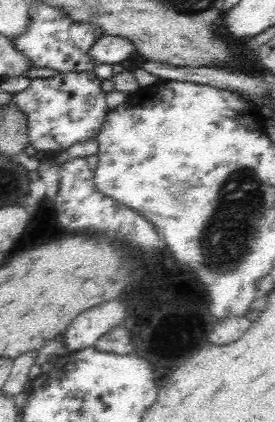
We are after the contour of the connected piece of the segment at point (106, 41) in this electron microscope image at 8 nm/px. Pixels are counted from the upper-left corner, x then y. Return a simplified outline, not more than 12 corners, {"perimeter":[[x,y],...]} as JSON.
{"perimeter":[[102,35],[87,54],[94,65],[121,63],[133,51],[129,40]]}

